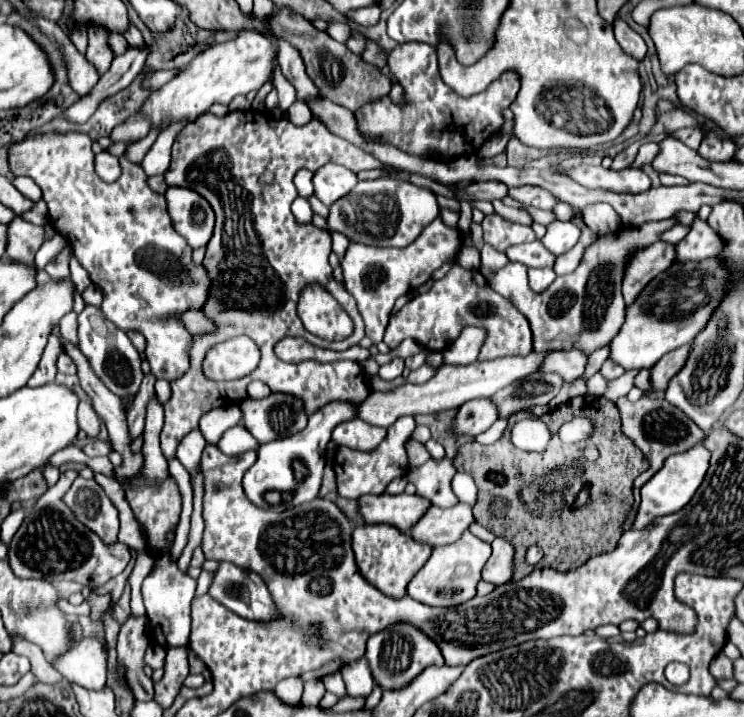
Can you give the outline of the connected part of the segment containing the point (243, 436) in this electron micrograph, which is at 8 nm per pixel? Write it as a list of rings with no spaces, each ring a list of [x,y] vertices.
[[[241,423],[235,425],[233,429],[227,429],[215,445],[221,453],[225,453],[229,457],[237,457],[237,455],[245,453],[245,449],[257,449],[259,447],[255,437]]]

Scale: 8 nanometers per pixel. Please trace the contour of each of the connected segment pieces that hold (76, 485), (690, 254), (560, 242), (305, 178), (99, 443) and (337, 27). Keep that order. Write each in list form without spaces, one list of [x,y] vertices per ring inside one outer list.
[[[77,477],[65,495],[65,503],[91,531],[95,531],[105,543],[117,541],[119,519],[117,509],[95,483],[95,479]]]
[[[695,215],[685,239],[675,243],[675,263],[703,261],[707,257],[717,255],[719,251],[721,251],[721,239],[713,233],[713,229],[709,229],[705,221],[701,221]]]
[[[553,221],[547,225],[543,243],[551,253],[561,255],[577,243],[577,227],[569,221]]]
[[[301,169],[301,171],[295,175],[295,187],[297,187],[297,191],[299,191],[301,197],[313,195],[311,177],[313,177],[313,173],[311,173],[311,171],[305,171],[305,169]]]
[[[91,439],[91,441],[83,447],[83,451],[85,451],[85,455],[89,455],[89,457],[99,457],[99,455],[109,455],[109,453],[113,451],[113,445],[111,445],[109,439],[107,439],[107,441],[103,441],[103,439]]]
[[[331,23],[329,29],[327,29],[327,33],[329,33],[335,41],[339,41],[339,43],[347,43],[347,41],[351,39],[351,35],[353,35],[351,27],[345,25],[345,23]]]

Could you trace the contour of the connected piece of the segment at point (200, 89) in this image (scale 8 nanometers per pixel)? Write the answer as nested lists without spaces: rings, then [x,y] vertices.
[[[241,31],[235,39],[215,43],[209,49],[205,49],[205,53],[197,55],[197,59],[193,59],[175,79],[171,79],[167,85],[155,91],[153,97],[145,101],[141,111],[151,117],[153,127],[157,127],[163,119],[177,121],[181,117],[189,117],[191,121],[195,121],[213,103],[229,105],[237,95],[259,91],[265,83],[273,81],[277,53],[277,43],[271,43],[267,37],[253,31]]]

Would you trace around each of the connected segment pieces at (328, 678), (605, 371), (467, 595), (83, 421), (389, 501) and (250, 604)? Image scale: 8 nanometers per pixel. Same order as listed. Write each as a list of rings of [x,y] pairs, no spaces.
[[[340,670],[326,675],[322,681],[326,687],[326,690],[336,694],[340,698],[346,695],[345,684],[343,682]]]
[[[605,361],[603,363],[603,367],[601,367],[601,375],[605,377],[605,379],[617,379],[617,377],[621,377],[625,371],[619,367],[619,365],[613,365],[613,361]]]
[[[465,531],[459,541],[433,549],[429,561],[409,581],[407,595],[419,603],[433,605],[433,607],[449,607],[449,605],[459,605],[469,601],[475,595],[475,587],[481,579],[481,565],[485,565],[489,553],[491,553],[489,543],[483,543],[481,539]]]
[[[81,403],[79,409],[77,409],[77,421],[79,421],[79,427],[89,435],[89,437],[97,437],[99,433],[99,419],[97,419],[97,413],[93,411],[93,407],[89,403]]]
[[[365,495],[357,499],[357,511],[367,525],[393,525],[407,533],[431,503],[419,495]]]
[[[219,561],[207,595],[245,619],[269,621],[275,615],[273,601],[263,579],[229,561]]]

